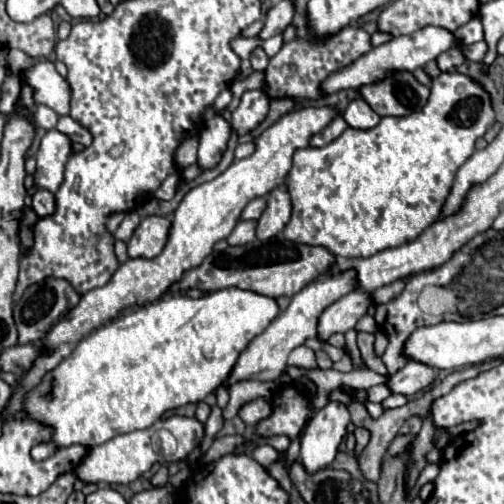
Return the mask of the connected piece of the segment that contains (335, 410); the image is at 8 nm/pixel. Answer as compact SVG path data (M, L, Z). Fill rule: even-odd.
M331 401L327 407L317 411L309 421L305 435L301 437L301 455L299 461L309 475L333 463L337 447L345 437L349 425L347 405Z

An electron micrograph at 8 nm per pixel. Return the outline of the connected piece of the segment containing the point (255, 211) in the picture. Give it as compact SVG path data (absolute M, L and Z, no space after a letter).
M255 197L253 201L249 201L249 205L243 209L243 213L241 213L241 217L239 217L239 221L251 221L251 219L259 219L261 217L261 213L263 213L263 209L265 209L265 197Z

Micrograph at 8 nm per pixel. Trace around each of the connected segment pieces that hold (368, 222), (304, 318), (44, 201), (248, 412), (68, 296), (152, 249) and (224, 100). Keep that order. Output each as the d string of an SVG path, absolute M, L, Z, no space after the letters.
M443 69L437 77L433 77L431 81L431 97L429 101L425 103L425 107L421 111L415 111L415 113L409 113L409 115L403 115L403 117L381 117L379 125L373 127L373 129L353 129L353 127L347 127L343 131L341 137L337 137L335 141L331 141L329 145L321 147L321 149L315 149L315 147L305 147L305 149L299 149L295 151L293 155L293 167L287 175L287 189L291 193L291 201L293 201L293 215L289 219L289 223L285 225L283 229L283 237L289 239L289 241L295 241L295 243L305 243L305 245L323 245L327 247L331 253L335 253L337 257L371 257L383 249L391 249L391 247L401 247L413 239L417 239L417 235L421 235L439 215L447 195L449 195L449 189L451 189L451 183L453 183L453 177L457 173L457 169L473 155L475 151L475 141L487 133L487 129L493 125L495 121L495 111L491 107L491 97L489 93L477 83L473 81L469 75L463 75L463 73L451 73L447 69Z
M347 269L341 273L331 273L331 275L323 275L317 281L309 283L307 287L303 287L289 303L287 311L283 311L257 339L251 341L251 347L247 347L247 351L243 351L243 355L239 357L239 363L235 365L235 371L231 373L231 379L225 385L231 385L233 381L241 381L241 379L257 379L257 381L277 381L287 367L287 357L289 353L303 345L307 339L319 339L317 333L317 325L319 325L319 317L321 313L335 301L339 301L343 295L355 291L359 287L355 269Z
M37 191L33 195L33 209L39 217L47 217L55 213L55 197L49 191Z
M257 397L239 409L239 417L247 425L255 425L259 419L265 419L269 413L271 413L271 403L265 397Z
M45 279L41 283L35 283L31 287L27 287L27 291L23 293L21 301L15 303L13 315L15 315L15 323L19 329L19 343L37 343L45 337L45 333L71 309L75 307L75 303L79 303L79 295L73 291L73 287L65 281L65 279Z
M147 217L139 223L139 227L135 229L131 241L127 243L129 249L129 257L145 257L151 259L155 255L159 255L167 243L169 237L169 229L171 229L171 221L167 217Z
M225 89L223 90L219 95L218 97L216 98L216 100L214 101L213 103L213 108L215 111L216 114L219 114L221 115L223 112L223 110L225 110L229 103L231 102L231 99L232 99L232 93L230 91L230 89Z

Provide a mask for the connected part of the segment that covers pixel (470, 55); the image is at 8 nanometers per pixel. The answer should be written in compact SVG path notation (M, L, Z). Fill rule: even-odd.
M479 41L479 43L465 45L465 47L463 47L463 55L465 55L465 59L469 59L469 61L481 61L481 59L485 57L485 53L487 53L485 41Z

